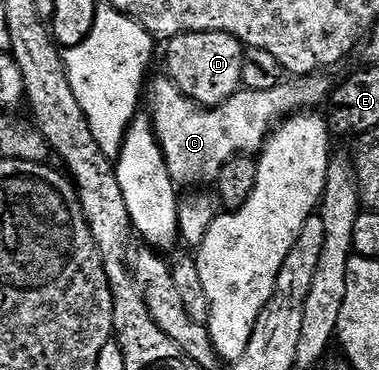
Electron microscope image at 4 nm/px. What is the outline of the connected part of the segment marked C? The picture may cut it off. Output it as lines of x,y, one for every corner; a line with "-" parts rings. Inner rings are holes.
161,75
153,85
151,82
152,128
165,155
173,183
177,187
211,186
230,160
244,154
259,154
277,123
295,114
301,107
316,107
320,100
323,102
329,96
330,84
324,77
327,76
309,75
288,79
270,91
244,89
215,107
196,104
167,76

